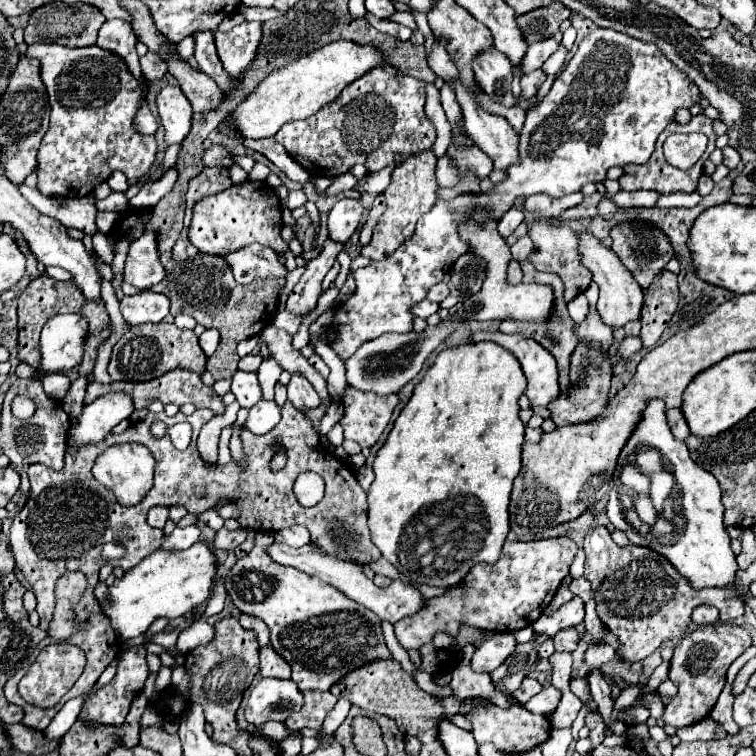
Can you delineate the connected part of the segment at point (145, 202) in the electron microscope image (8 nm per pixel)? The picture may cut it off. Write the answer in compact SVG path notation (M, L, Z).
M172 167L160 181L154 181L152 185L144 185L140 193L130 201L130 205L134 209L154 207L174 187L174 181L176 181L176 167Z

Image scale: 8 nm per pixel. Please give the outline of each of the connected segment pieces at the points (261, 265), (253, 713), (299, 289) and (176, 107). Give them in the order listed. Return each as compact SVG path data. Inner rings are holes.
M258 243L224 255L224 261L232 269L234 279L240 285L250 285L252 281L266 277L286 277L288 273L286 267L280 265L278 255L272 249Z
M260 679L248 697L244 719L252 725L286 721L294 711L300 711L302 705L302 693L296 689L296 683L292 683L292 679Z
M326 239L322 253L316 259L306 261L306 271L290 291L286 301L286 309L290 313L306 315L316 307L316 301L322 295L322 279L334 265L336 255L342 247L344 247L342 243L332 243L332 239Z
M164 87L156 97L156 107L166 133L166 143L182 143L190 131L192 105L180 87Z

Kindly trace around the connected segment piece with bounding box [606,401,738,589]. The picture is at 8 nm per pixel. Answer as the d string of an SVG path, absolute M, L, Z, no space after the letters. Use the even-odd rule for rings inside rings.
M652 401L646 411L644 419L638 423L636 431L632 433L632 439L628 439L624 451L632 451L632 443L642 443L648 449L656 449L664 455L664 459L670 463L672 473L676 477L674 495L666 499L664 511L658 515L658 521L654 527L650 527L648 535L640 535L632 529L630 523L626 523L622 513L622 503L618 495L610 497L608 503L608 519L618 529L624 531L632 545L648 547L660 555L664 555L676 571L680 571L682 577L690 581L694 589L706 589L706 587L728 587L732 589L736 585L736 555L730 549L730 537L726 533L726 527L722 523L724 519L724 505L720 501L722 491L716 481L716 477L702 467L696 467L692 463L688 449L684 447L684 441L676 441L670 433L670 427L666 423L664 403Z

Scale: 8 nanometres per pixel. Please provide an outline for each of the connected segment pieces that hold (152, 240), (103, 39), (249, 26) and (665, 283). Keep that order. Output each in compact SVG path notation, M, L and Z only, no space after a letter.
M144 231L128 251L126 267L124 267L124 281L138 287L150 289L152 285L160 283L166 277L166 271L160 263L158 255L158 235L154 231Z
M110 19L102 25L96 45L114 53L114 55L118 55L128 65L128 71L132 73L132 77L138 83L144 83L144 77L140 73L138 55L136 55L136 41L138 39L136 39L136 35L132 33L132 27L126 21Z
M244 21L230 31L214 31L214 41L222 67L230 75L240 75L256 57L260 45L260 23Z
M660 271L648 289L642 289L644 305L642 305L642 347L652 349L660 335L664 333L668 321L672 319L678 307L678 285L676 275L670 271Z

